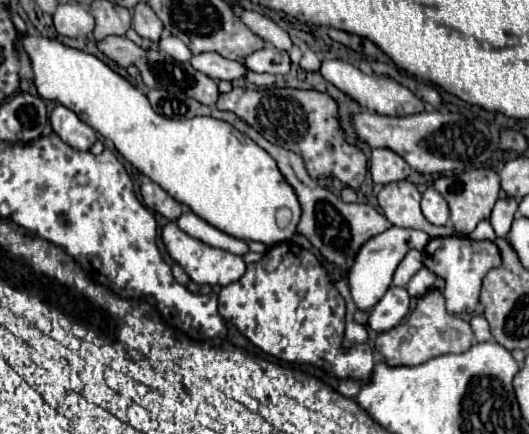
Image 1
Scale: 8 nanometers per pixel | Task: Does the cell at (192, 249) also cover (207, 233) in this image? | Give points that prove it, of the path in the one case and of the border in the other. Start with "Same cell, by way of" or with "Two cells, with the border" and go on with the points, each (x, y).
Two cells, with the border (176, 223), (186, 234), (201, 240), (204, 244), (243, 256)

